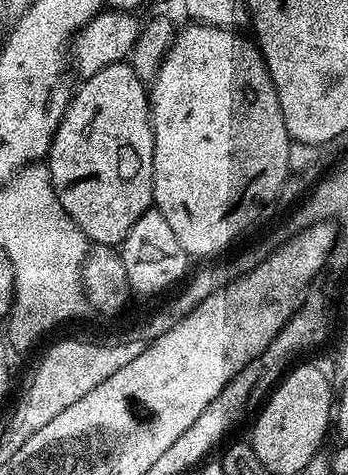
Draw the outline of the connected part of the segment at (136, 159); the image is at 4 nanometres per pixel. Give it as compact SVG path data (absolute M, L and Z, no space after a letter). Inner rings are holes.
M125 61L111 63L111 67L103 67L103 71L95 71L95 75L84 78L80 84L78 89L76 86L72 90L69 106L65 108L65 114L55 131L53 142L49 148L47 164L51 175L51 184L53 184L53 190L63 211L67 211L67 215L71 215L73 222L82 229L90 242L117 247L124 241L127 231L131 231L131 227L135 227L135 219L139 219L139 215L143 215L153 205L153 124L149 118L149 89L146 82L141 81L139 75L135 75L135 71Z

